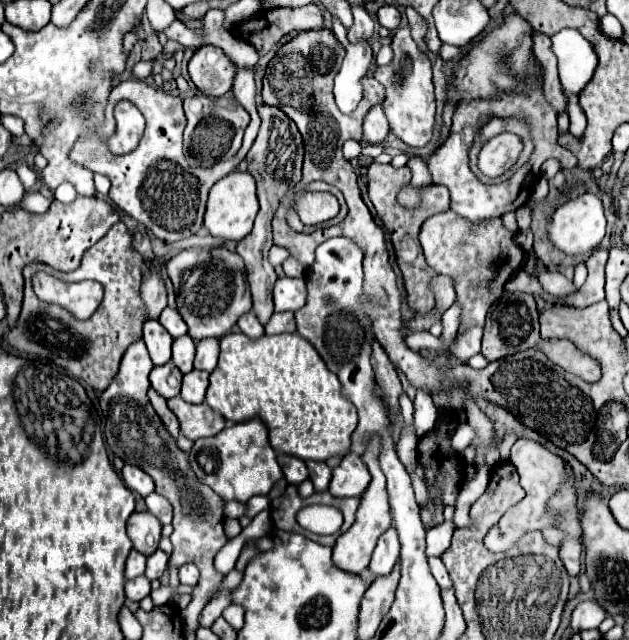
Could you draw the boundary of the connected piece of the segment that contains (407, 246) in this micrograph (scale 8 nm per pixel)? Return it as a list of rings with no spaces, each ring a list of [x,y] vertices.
[[[372,164],[368,168],[368,196],[370,196],[372,204],[374,204],[380,220],[384,222],[384,226],[390,232],[394,252],[396,252],[396,260],[398,260],[398,266],[400,266],[400,270],[404,274],[404,286],[406,286],[406,292],[408,292],[408,304],[410,304],[410,308],[414,312],[426,314],[436,304],[434,292],[430,290],[430,282],[432,282],[432,278],[438,276],[438,272],[432,272],[432,268],[428,268],[428,264],[424,260],[424,254],[422,254],[422,248],[420,248],[418,234],[420,234],[420,226],[422,226],[422,222],[426,218],[450,208],[450,194],[446,194],[446,196],[442,194],[439,200],[425,200],[425,197],[433,197],[433,191],[427,191],[427,188],[424,188],[421,192],[423,200],[420,208],[406,210],[396,202],[396,194],[404,184],[410,182],[410,178],[412,178],[412,172],[410,172],[408,166],[394,168],[390,164]]]

